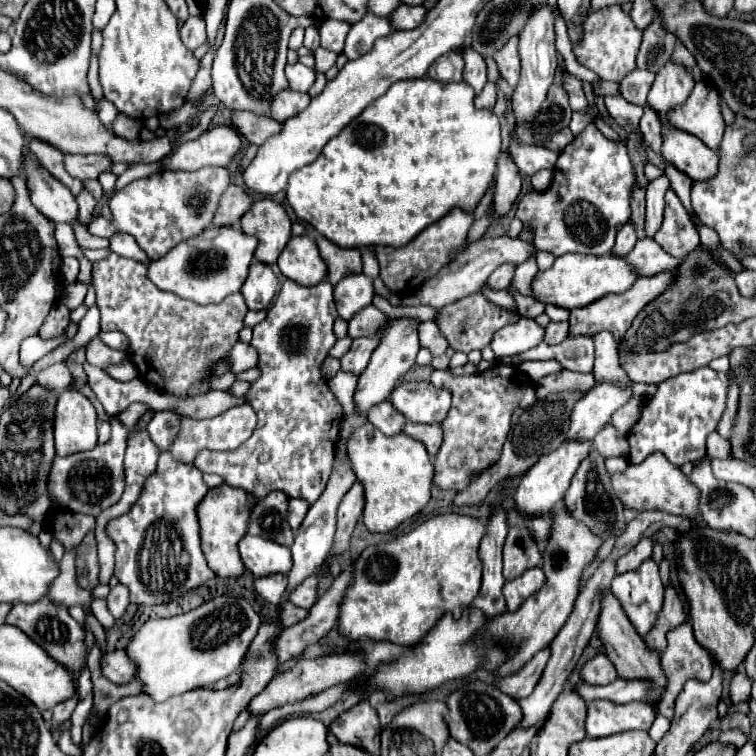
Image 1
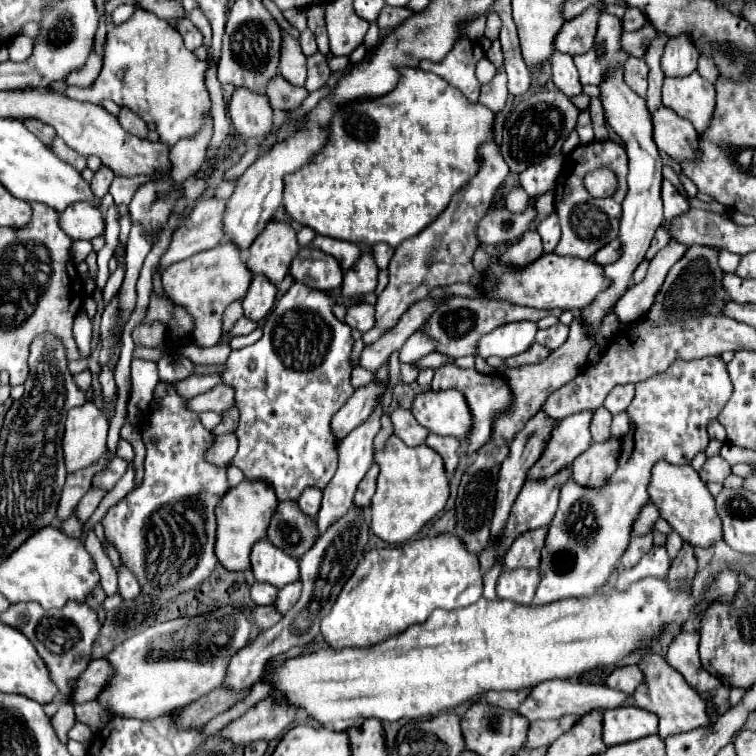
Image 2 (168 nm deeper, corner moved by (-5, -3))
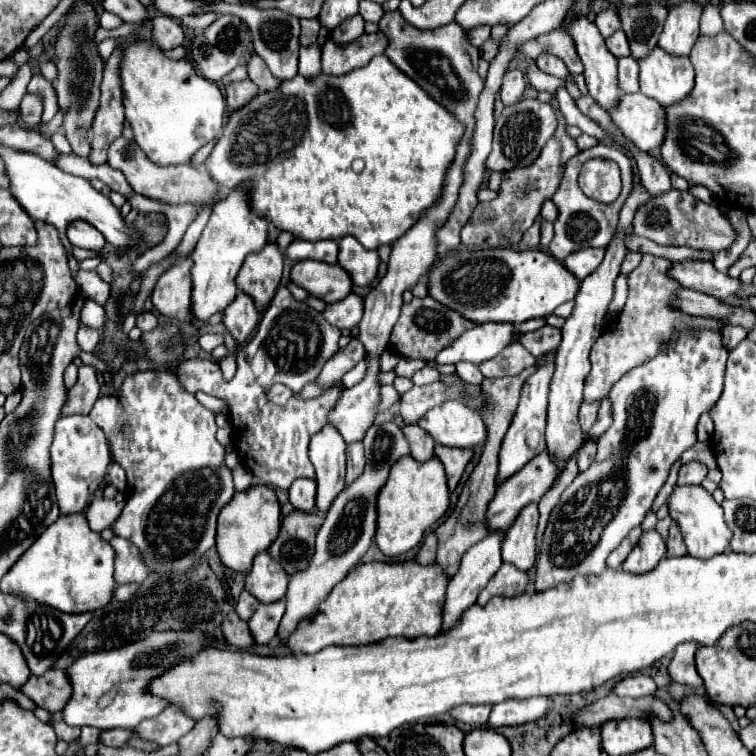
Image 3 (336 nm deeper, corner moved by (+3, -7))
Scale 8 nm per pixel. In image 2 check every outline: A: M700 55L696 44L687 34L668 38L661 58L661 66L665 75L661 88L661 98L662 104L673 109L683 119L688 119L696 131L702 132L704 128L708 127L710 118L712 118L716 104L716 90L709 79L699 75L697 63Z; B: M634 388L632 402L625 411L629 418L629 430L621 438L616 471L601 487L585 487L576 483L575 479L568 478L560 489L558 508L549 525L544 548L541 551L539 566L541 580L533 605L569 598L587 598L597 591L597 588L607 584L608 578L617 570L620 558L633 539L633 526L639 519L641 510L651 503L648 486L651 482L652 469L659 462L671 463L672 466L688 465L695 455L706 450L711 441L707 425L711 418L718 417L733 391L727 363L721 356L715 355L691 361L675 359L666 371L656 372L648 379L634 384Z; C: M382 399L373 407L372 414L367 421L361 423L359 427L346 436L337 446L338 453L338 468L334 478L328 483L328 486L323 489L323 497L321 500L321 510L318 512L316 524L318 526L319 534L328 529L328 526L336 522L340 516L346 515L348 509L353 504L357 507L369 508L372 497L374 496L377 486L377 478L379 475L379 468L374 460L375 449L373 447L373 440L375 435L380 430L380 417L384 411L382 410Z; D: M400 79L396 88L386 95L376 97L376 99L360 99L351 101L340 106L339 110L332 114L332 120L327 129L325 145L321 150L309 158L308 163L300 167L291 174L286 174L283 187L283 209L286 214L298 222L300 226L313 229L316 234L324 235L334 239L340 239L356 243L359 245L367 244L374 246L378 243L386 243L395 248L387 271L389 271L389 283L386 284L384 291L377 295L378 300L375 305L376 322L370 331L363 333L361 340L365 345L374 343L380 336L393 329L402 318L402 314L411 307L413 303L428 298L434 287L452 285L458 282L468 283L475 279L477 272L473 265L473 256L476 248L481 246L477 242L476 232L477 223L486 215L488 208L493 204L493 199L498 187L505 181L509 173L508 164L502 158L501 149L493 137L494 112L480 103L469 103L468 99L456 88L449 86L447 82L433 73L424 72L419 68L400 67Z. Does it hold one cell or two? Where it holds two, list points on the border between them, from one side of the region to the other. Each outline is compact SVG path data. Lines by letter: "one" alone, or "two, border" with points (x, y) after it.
A: two, border (696, 70), (685, 75), (665, 76)
B: one
C: two, border (374, 462), (359, 480), (353, 495), (353, 503)
D: two, border (492, 137), (477, 147), (477, 171), (450, 198), (438, 216), (417, 234), (394, 247)

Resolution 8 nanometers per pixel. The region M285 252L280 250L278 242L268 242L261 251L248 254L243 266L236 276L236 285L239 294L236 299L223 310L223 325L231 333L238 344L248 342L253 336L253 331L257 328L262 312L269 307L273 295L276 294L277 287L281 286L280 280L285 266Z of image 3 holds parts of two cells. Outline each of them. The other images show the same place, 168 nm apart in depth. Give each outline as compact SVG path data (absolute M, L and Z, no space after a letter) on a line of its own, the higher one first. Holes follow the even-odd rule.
M268 242L261 251L248 254L243 266L236 276L236 285L244 294L251 295L257 311L265 312L269 307L273 295L276 294L277 287L281 286L280 280L285 266L285 252L280 250L278 242Z
M241 290L236 295L236 299L223 310L223 313L223 325L238 344L243 344L251 339L262 314L257 311L252 296L244 294Z

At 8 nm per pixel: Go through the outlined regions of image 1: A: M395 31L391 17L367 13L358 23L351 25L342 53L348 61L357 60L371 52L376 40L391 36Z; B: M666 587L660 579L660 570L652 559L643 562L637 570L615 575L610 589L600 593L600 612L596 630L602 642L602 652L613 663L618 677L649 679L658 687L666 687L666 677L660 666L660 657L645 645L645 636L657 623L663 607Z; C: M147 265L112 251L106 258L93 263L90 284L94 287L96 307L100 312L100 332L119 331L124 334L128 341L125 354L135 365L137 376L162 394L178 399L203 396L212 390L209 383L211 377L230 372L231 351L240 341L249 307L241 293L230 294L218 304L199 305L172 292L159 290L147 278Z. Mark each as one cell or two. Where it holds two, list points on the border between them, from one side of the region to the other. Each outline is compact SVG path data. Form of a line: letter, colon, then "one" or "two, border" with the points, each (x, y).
A: one
B: two, border (610, 589), (634, 630), (643, 639)
C: one

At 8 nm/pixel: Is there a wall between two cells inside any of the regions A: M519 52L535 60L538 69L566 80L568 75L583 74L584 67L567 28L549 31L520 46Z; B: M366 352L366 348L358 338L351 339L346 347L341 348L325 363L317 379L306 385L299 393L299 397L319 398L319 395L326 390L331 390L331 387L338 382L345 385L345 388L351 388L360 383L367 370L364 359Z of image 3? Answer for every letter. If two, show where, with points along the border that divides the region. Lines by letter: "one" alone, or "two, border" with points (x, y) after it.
A: two, border (535, 60), (545, 53), (557, 56), (571, 74)
B: two, border (364, 360), (350, 368), (343, 375), (341, 381)

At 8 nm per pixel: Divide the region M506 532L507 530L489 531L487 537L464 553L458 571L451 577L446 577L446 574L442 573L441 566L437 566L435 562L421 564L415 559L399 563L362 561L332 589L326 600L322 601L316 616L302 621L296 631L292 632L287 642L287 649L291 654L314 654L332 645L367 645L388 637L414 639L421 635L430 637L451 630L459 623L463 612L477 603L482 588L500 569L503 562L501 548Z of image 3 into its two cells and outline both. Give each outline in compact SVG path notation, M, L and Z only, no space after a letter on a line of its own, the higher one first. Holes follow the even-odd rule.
M491 530L488 532L487 537L478 541L476 545L464 553L460 561L459 569L454 576L450 577L445 593L441 632L451 630L452 627L459 623L460 616L462 616L463 612L477 603L482 588L492 579L492 576L498 572L498 569L500 569L503 562L501 559L501 548L506 532L507 530Z
M415 559L389 563L382 561L362 561L354 567L342 582L338 583L322 601L319 612L312 619L302 621L296 631L292 632L287 642L291 654L314 654L332 645L357 646L377 643L388 637L405 637L414 639L441 633L445 604L445 593L450 577L442 573L441 566L431 562L418 563Z

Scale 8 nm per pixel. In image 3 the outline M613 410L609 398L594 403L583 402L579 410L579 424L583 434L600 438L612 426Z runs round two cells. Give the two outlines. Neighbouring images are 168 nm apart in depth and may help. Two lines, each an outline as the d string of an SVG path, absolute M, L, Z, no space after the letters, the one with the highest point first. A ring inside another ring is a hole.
M604 398L602 401L599 401L599 412L596 421L592 424L592 428L589 429L589 434L600 438L612 426L612 422L612 402L609 398Z
M599 402L581 404L579 410L579 424L583 434L589 434L589 429L596 421L599 412Z

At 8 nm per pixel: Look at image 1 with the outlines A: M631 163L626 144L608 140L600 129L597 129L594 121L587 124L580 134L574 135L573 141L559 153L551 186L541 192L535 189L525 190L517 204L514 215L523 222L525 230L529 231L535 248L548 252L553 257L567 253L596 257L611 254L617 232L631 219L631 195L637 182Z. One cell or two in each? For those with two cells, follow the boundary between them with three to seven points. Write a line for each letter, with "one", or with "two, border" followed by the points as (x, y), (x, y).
A: one

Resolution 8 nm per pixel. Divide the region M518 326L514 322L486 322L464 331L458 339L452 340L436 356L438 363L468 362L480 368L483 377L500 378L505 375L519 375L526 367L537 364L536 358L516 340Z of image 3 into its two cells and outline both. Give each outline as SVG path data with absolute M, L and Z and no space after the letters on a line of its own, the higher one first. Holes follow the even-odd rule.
M486 322L477 324L469 331L464 331L458 339L452 340L436 356L438 363L461 362L480 365L494 359L508 345L514 343L518 335L518 326L514 322Z
M517 340L508 345L494 359L480 363L483 377L500 378L505 375L519 375L526 367L537 364L536 358Z

